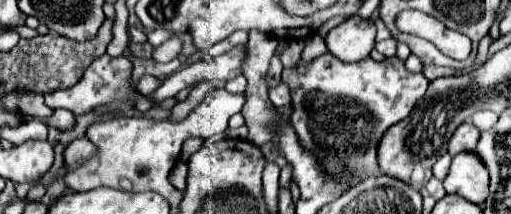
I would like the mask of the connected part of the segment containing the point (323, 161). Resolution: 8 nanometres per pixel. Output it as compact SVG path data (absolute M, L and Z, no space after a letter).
M324 54L306 66L286 68L282 82L292 90L294 112L290 120L302 148L316 156L324 172L332 176L350 174L358 182L380 174L380 138L390 126L408 118L428 88L426 76L408 72L400 58L386 58L384 62L364 58L346 64L332 54Z

